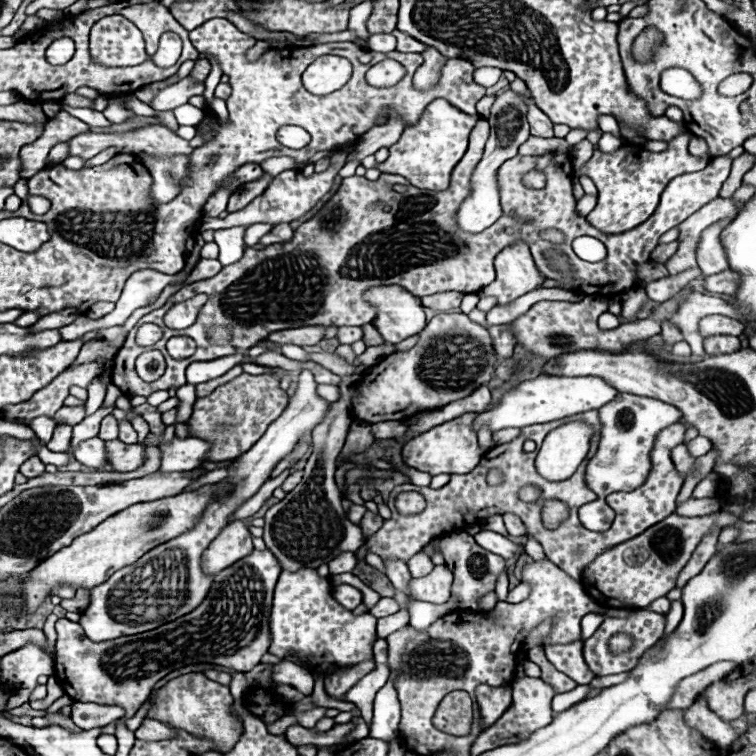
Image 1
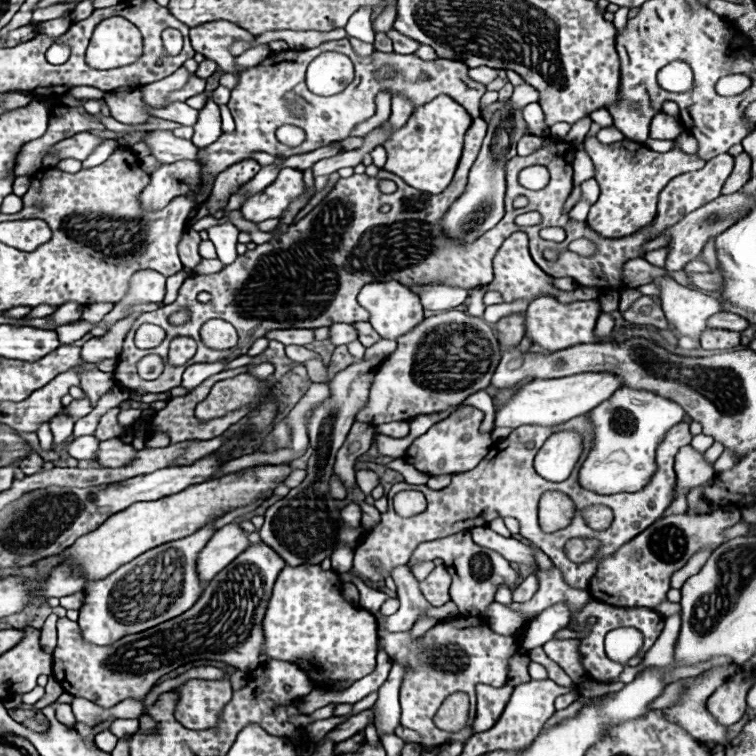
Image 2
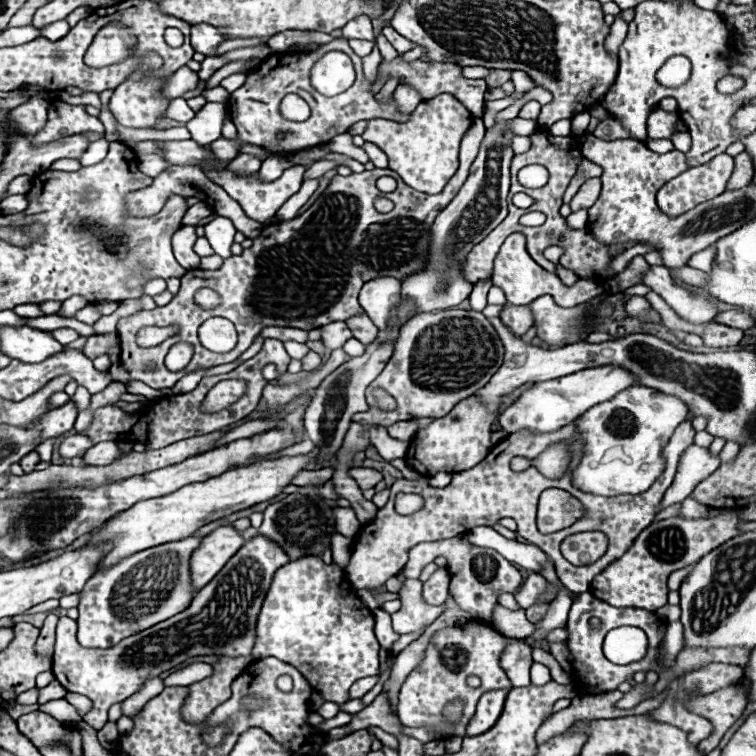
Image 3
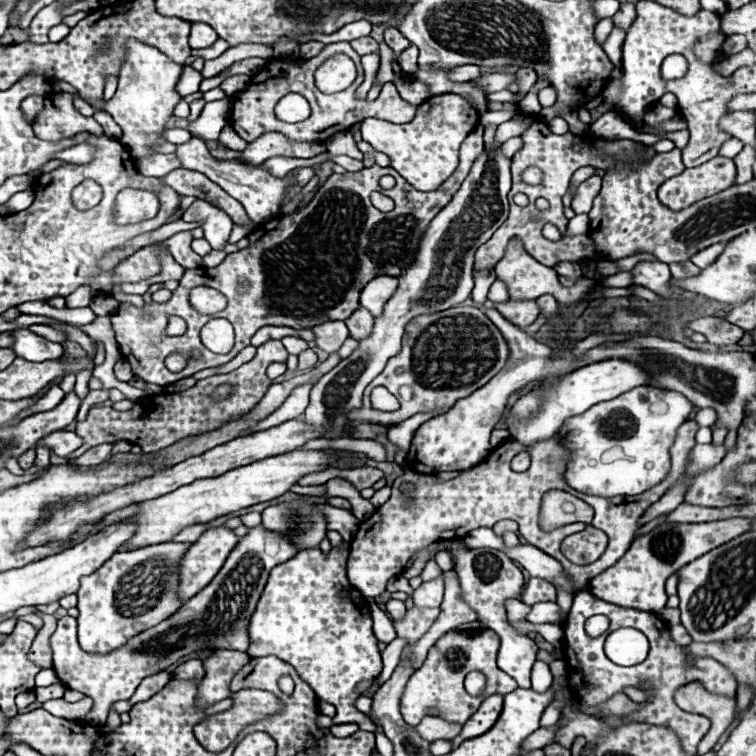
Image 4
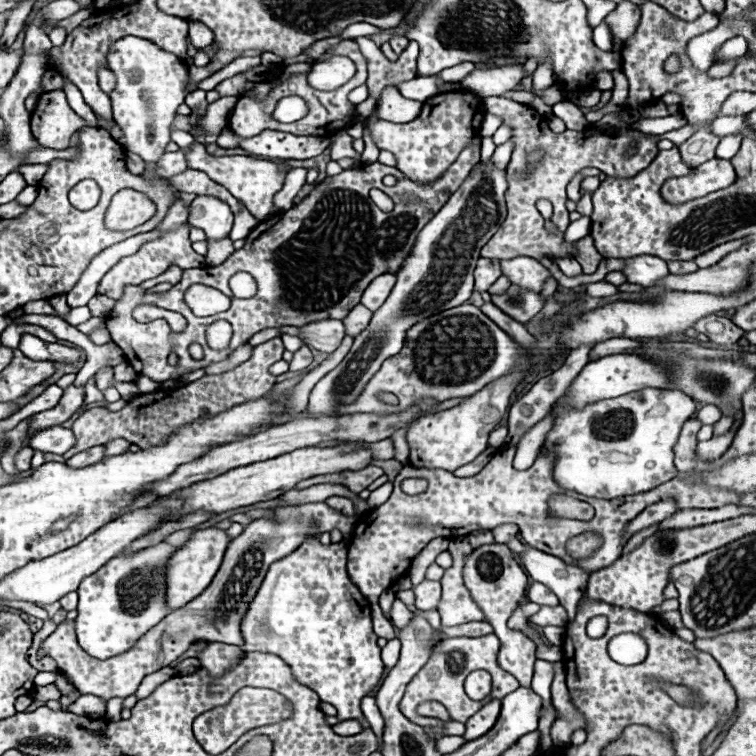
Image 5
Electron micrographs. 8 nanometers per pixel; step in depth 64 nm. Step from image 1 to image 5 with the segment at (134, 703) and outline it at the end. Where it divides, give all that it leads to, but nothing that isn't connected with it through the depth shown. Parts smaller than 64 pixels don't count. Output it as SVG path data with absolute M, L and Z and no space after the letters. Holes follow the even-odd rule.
M324 502L302 504L302 506L276 506L274 510L276 510L276 522L258 518L252 524L248 524L238 538L230 542L218 574L214 576L212 584L200 596L196 596L196 600L168 614L160 624L150 628L128 652L122 652L120 656L112 656L108 660L96 660L76 644L74 620L64 620L58 624L56 632L50 634L42 644L42 654L52 656L56 660L58 670L68 676L68 680L80 694L94 694L104 702L108 702L110 698L132 696L144 676L164 666L170 666L190 648L190 644L198 640L242 646L244 644L240 630L242 618L248 612L248 606L254 600L270 564L292 554L312 532L314 520L318 524L318 532L330 532L336 528L344 536L352 536L354 528L352 518L344 516L342 512L332 512L332 508L328 508L328 504Z

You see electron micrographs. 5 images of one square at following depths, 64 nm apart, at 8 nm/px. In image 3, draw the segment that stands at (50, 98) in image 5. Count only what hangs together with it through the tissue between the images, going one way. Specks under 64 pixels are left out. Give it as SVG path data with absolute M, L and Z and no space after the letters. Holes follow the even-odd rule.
M56 100L48 106L48 122L44 130L40 130L34 136L32 144L46 144L52 140L60 140L64 136L84 132L104 132L104 126L96 116L86 114L84 106L72 106L62 100Z

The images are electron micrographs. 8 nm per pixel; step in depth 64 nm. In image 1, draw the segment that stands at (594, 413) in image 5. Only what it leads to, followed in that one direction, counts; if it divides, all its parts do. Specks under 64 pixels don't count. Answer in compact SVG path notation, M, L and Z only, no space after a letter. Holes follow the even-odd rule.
M618 394L610 404L600 408L602 434L598 452L590 458L586 466L586 484L600 496L612 492L628 492L638 488L650 472L650 450L656 434L680 420L680 410L672 404L636 394Z

